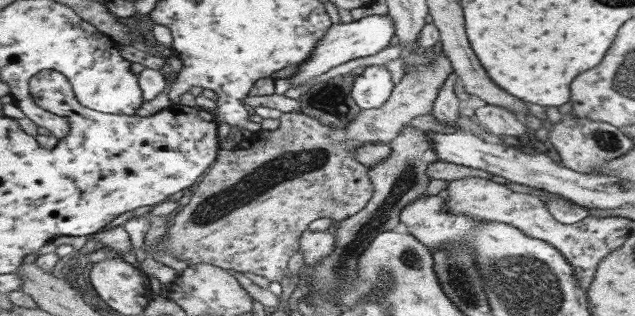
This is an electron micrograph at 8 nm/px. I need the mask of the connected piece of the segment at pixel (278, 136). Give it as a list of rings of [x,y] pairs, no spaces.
[[[439,50],[430,65],[422,65],[418,70],[405,73],[384,106],[379,109],[362,109],[360,115],[344,128],[328,126],[318,118],[301,112],[284,113],[277,129],[262,129],[251,138],[243,139],[233,149],[221,149],[217,161],[192,189],[190,202],[177,212],[168,236],[164,236],[164,240],[155,248],[144,247],[144,252],[148,258],[154,258],[154,252],[174,253],[192,265],[208,263],[226,270],[259,274],[270,282],[282,280],[290,258],[294,252],[301,250],[302,233],[309,229],[312,222],[319,218],[341,222],[364,210],[374,196],[370,167],[358,161],[356,149],[374,142],[390,145],[414,118],[433,115],[438,93],[454,72],[450,58]]]

